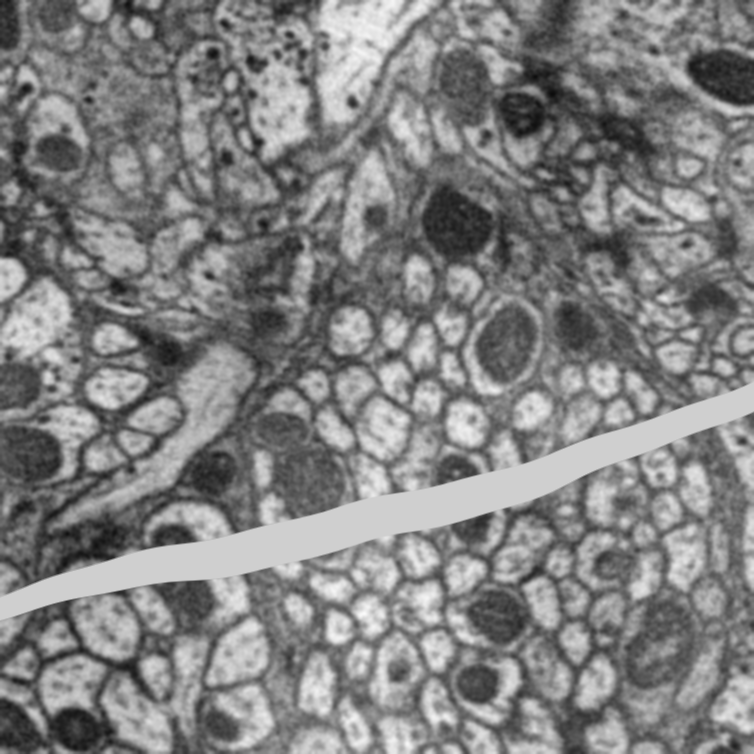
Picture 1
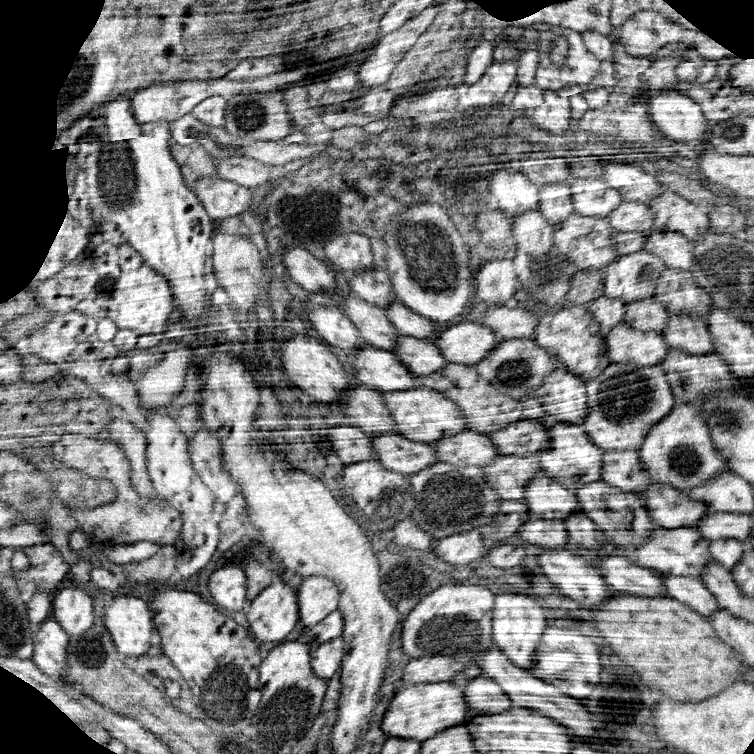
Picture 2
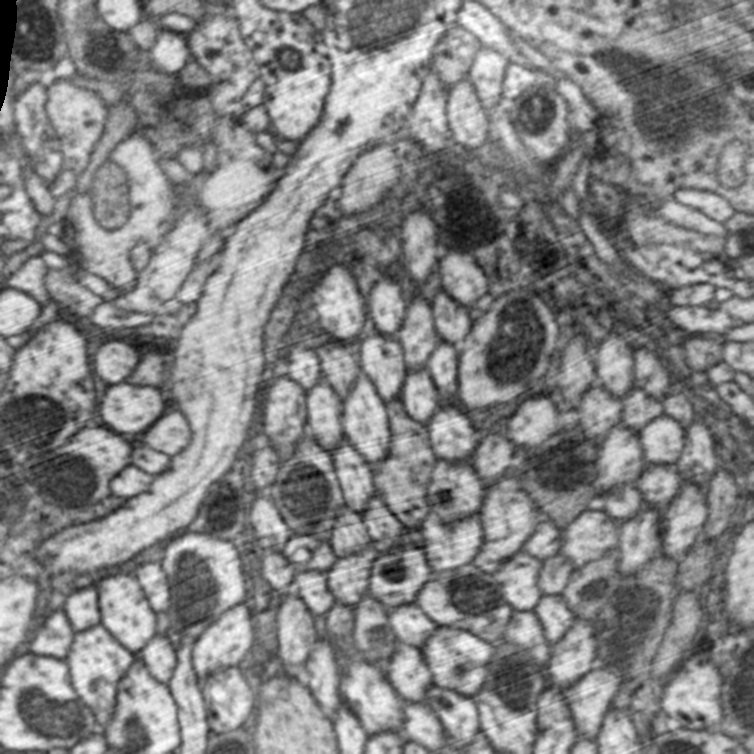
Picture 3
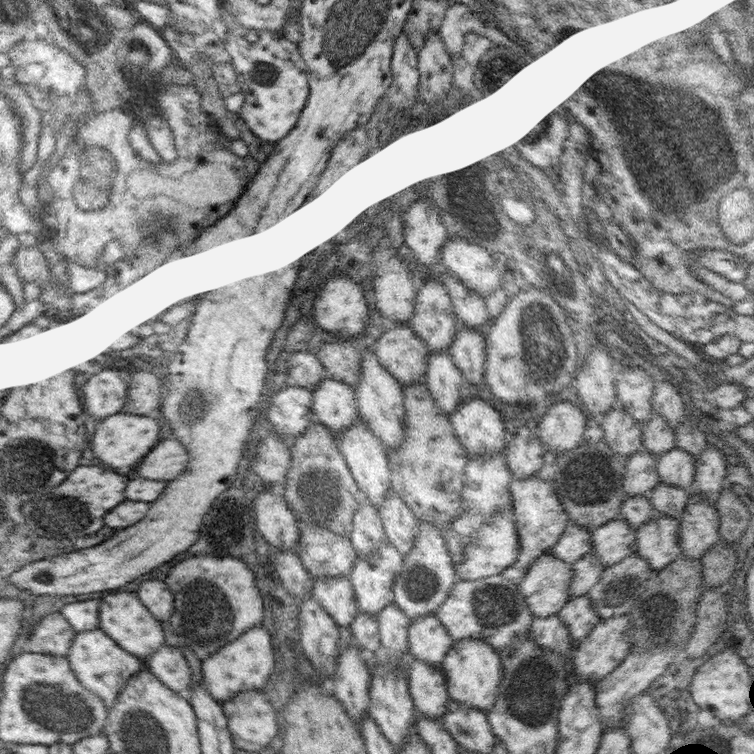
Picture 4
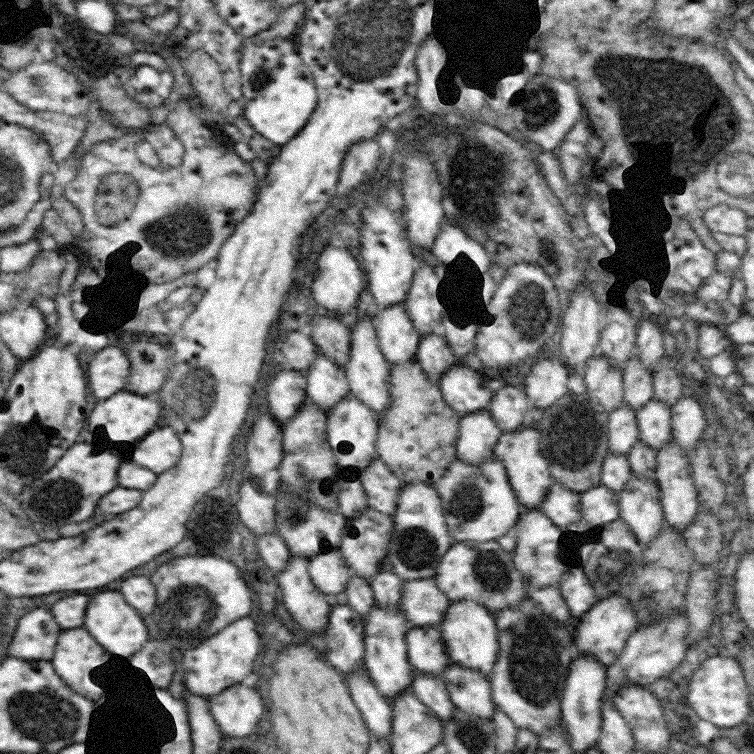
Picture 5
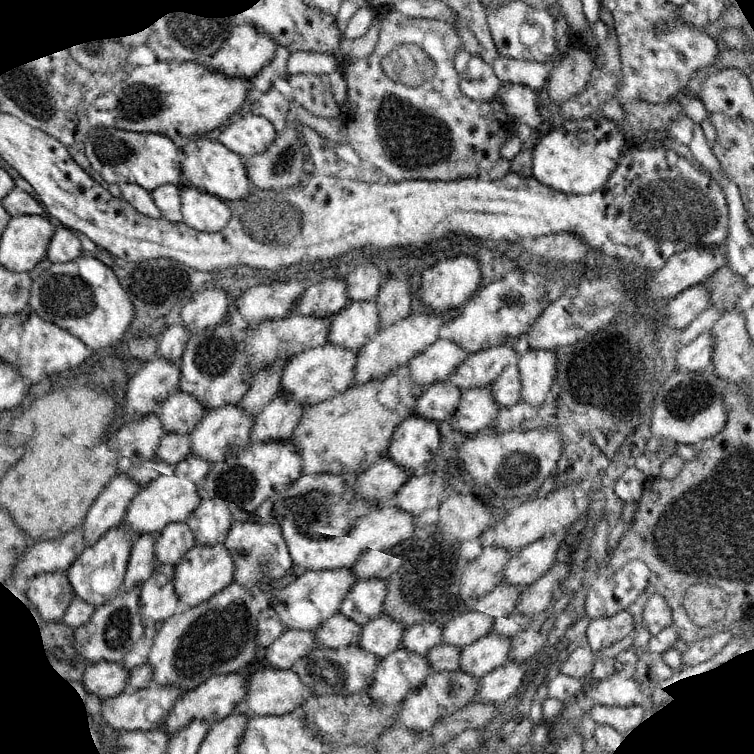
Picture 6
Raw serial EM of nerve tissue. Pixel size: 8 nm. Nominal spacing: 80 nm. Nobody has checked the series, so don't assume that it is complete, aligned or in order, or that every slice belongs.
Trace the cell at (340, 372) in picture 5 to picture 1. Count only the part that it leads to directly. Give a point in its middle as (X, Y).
(338, 436)

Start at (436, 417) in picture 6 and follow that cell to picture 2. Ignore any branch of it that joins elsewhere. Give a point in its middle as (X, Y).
(421, 357)

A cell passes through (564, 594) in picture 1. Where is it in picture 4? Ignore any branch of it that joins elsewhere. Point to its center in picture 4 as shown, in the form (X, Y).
(588, 572)

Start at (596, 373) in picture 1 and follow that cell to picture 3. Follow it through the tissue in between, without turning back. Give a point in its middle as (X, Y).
(614, 361)

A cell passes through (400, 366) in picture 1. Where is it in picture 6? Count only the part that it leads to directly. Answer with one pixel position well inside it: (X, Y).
(434, 365)

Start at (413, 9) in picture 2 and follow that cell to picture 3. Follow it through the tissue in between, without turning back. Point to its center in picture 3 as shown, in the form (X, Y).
(717, 208)

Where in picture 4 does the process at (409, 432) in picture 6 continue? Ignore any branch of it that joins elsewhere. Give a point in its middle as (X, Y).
(480, 428)

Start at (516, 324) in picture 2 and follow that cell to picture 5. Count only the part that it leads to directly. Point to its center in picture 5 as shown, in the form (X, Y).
(509, 407)

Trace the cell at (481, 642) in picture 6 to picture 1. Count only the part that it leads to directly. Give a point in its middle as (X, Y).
(662, 469)

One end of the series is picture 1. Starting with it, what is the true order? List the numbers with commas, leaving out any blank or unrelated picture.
1, 2, 3, 4, 5, 6

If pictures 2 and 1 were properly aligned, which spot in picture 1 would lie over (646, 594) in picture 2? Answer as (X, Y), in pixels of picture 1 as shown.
(349, 733)

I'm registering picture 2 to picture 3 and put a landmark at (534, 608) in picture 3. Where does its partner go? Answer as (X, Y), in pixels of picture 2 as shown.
(661, 340)

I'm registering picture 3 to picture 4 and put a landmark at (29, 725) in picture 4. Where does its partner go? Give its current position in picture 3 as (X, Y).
(30, 734)

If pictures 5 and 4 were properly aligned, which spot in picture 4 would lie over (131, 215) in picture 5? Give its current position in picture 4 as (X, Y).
(112, 202)

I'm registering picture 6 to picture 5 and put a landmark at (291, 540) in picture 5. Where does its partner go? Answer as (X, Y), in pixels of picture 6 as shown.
(183, 365)

